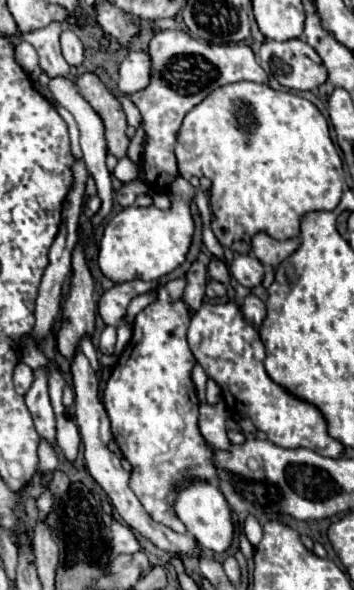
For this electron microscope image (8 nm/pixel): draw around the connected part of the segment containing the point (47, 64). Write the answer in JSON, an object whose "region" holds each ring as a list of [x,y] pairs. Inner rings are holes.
{"region":[[[53,22],[43,30],[35,30],[35,32],[29,32],[23,36],[23,40],[29,42],[37,50],[37,54],[41,58],[41,70],[49,78],[59,78],[59,76],[67,78],[69,70],[71,70],[71,66],[61,56],[61,48],[59,48],[61,30],[63,30],[63,26],[59,22]]]}

